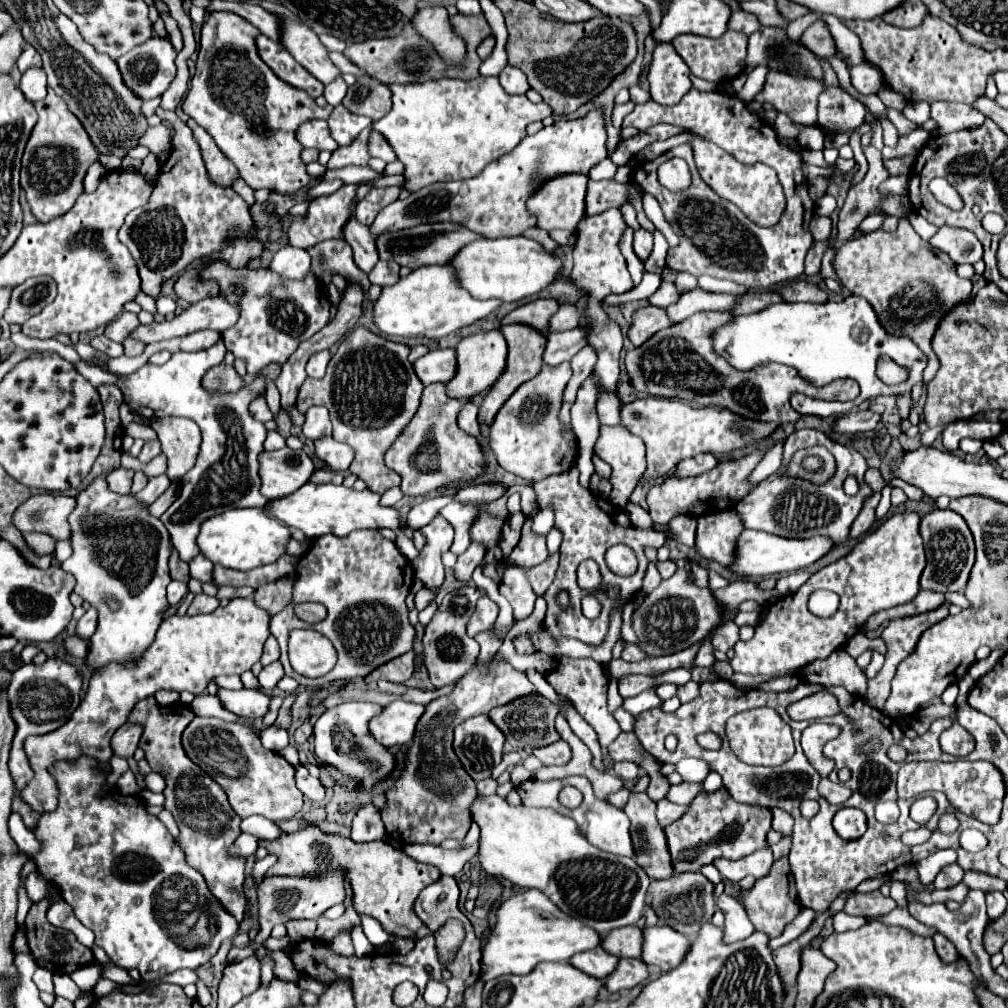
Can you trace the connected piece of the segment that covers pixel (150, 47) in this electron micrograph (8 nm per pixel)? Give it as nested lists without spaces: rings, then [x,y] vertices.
[[[152,36],[142,46],[118,58],[118,68],[130,86],[142,100],[156,98],[166,92],[176,76],[176,52],[166,38]]]

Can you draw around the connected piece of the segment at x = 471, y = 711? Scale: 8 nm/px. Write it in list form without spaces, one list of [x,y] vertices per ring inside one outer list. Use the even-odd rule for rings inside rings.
[[[494,656],[488,664],[476,664],[464,678],[458,680],[454,692],[432,700],[416,726],[414,746],[408,752],[408,762],[396,788],[386,794],[388,808],[382,810],[382,822],[388,836],[396,842],[434,844],[446,838],[464,840],[470,830],[470,804],[476,798],[476,782],[462,768],[452,740],[454,728],[478,714],[488,714],[494,706],[508,704],[514,698],[536,692],[524,672],[514,670],[508,662]]]

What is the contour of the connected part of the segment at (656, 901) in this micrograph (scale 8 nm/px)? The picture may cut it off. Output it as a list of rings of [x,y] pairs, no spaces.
[[[684,872],[684,874],[674,874],[668,880],[652,880],[650,890],[648,890],[648,898],[652,908],[656,910],[660,922],[676,928],[678,932],[686,934],[686,936],[696,936],[702,928],[702,924],[706,924],[712,914],[714,914],[714,884],[702,876],[700,872]]]

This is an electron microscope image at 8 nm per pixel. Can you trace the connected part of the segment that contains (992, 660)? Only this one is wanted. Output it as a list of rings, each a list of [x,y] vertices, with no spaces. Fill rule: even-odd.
[[[1000,648],[998,650],[992,650],[992,654],[988,658],[974,663],[968,670],[968,674],[974,681],[978,681],[995,666],[1000,656],[1004,656],[1004,650],[1000,650]]]

